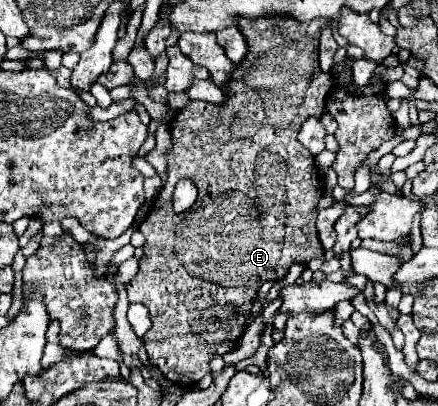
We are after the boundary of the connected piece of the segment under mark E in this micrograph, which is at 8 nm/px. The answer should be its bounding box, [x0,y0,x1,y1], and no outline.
[127,16,335,388]

